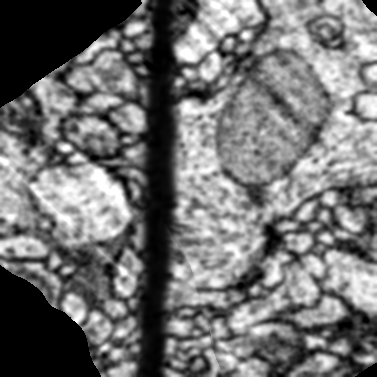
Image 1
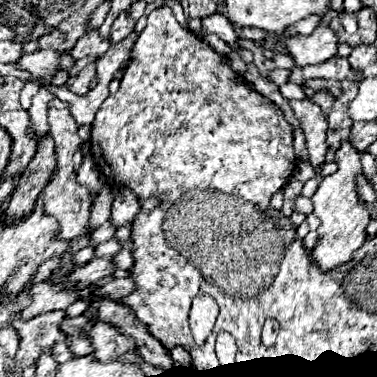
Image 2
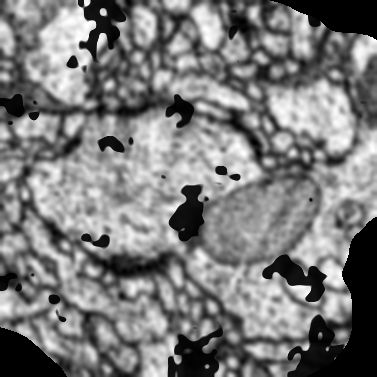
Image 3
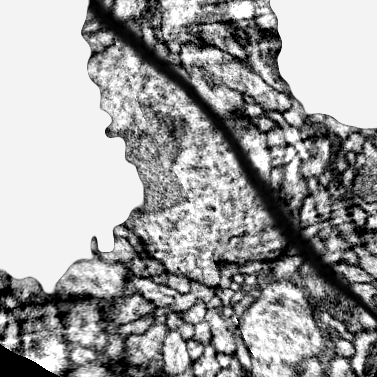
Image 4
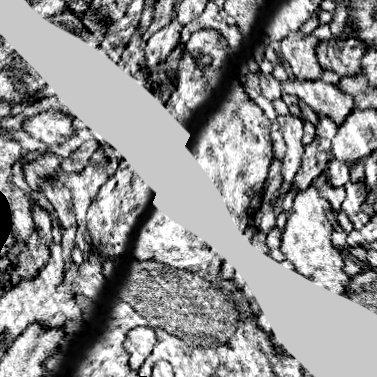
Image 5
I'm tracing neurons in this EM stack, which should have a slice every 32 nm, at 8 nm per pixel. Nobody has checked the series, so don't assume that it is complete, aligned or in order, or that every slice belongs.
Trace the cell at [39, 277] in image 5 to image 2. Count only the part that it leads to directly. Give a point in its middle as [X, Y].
[21, 248]

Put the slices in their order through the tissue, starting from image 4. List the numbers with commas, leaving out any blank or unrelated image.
4, 1, 3, 2, 5

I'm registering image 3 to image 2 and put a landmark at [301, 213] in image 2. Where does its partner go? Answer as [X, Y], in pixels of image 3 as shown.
[290, 145]

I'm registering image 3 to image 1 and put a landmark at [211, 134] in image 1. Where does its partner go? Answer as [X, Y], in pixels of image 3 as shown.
[227, 186]

